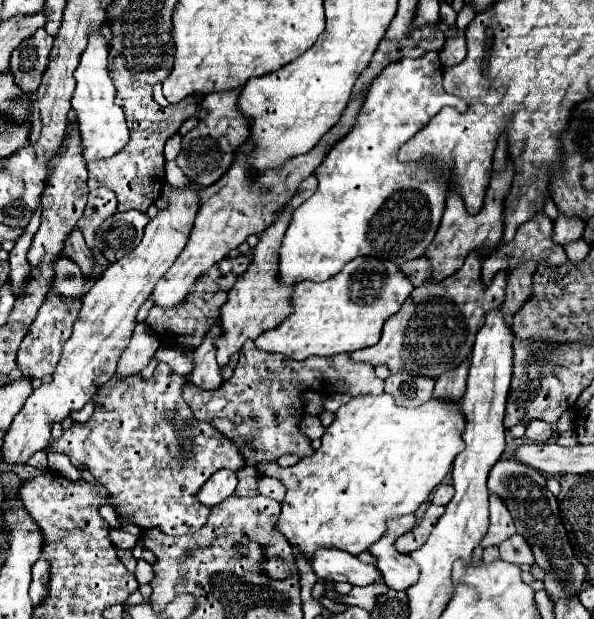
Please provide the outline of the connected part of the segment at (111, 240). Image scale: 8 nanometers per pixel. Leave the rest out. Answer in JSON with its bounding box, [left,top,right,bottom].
[96,210,150,264]

